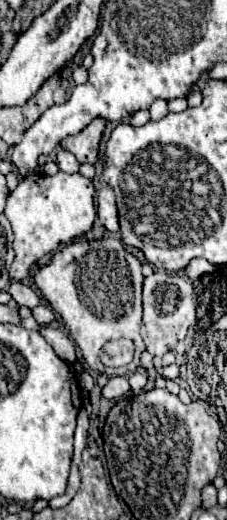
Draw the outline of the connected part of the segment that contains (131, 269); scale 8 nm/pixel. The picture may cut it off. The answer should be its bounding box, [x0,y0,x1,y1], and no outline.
[34,237,144,377]

